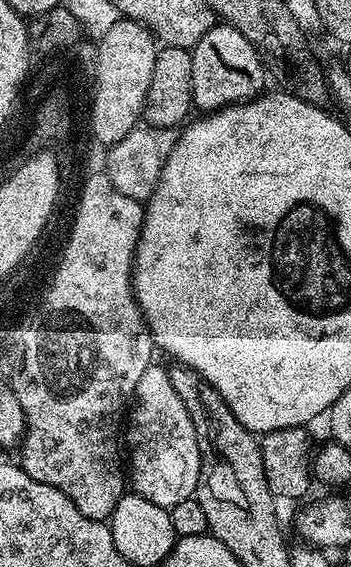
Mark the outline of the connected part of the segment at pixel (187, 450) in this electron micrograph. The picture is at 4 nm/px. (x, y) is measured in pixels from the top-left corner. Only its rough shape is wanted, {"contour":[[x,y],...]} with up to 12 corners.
{"contour":[[165,366],[129,411],[129,483],[170,508],[194,496],[203,454]]}

